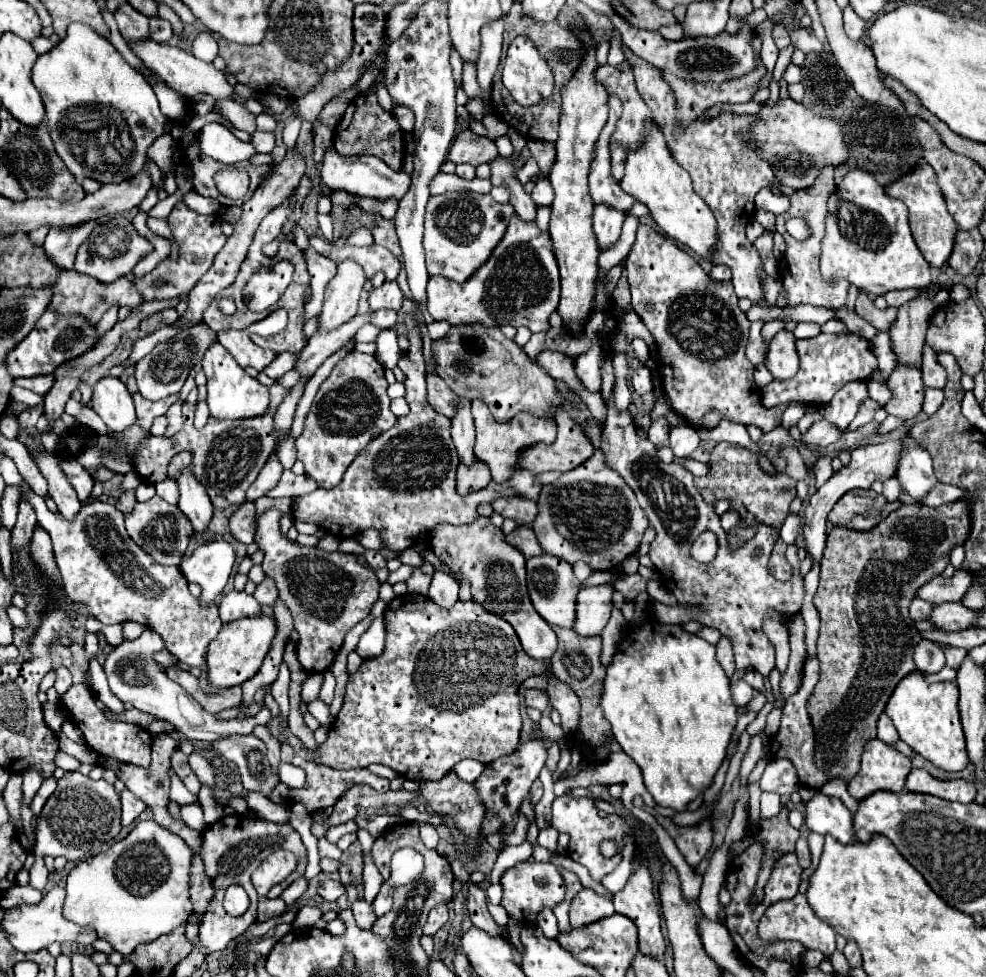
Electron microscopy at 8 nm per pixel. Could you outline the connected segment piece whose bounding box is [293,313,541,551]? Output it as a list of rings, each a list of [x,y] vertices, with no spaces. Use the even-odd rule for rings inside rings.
[[[413,313],[405,317],[409,327],[409,349],[399,359],[399,369],[407,375],[407,403],[411,413],[399,417],[397,423],[375,437],[349,465],[343,475],[343,481],[335,489],[315,489],[309,495],[297,497],[293,503],[293,517],[297,521],[315,523],[319,529],[335,537],[355,537],[367,529],[377,529],[385,547],[391,551],[403,551],[411,543],[415,543],[419,529],[427,527],[431,531],[439,523],[463,525],[475,519],[475,509],[479,503],[489,503],[503,495],[525,495],[537,501],[541,491],[541,483],[535,481],[533,473],[527,469],[513,469],[511,481],[503,485],[487,485],[487,489],[479,489],[475,493],[461,495],[457,491],[457,453],[449,433],[449,419],[433,411],[427,403],[425,391],[425,361],[421,353],[421,331],[417,327],[417,319]]]

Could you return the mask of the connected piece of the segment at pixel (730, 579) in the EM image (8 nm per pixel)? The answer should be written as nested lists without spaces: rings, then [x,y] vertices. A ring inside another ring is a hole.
[[[613,399],[607,403],[607,409],[607,423],[601,433],[601,451],[607,457],[607,465],[615,469],[615,473],[619,473],[623,481],[627,481],[627,485],[633,489],[641,509],[647,513],[649,523],[655,529],[657,537],[649,545],[649,557],[663,579],[663,587],[671,591],[679,603],[701,603],[707,613],[711,613],[701,615],[697,621],[707,627],[715,627],[721,631],[721,635],[733,639],[737,669],[745,671],[751,667],[767,677],[769,671],[775,667],[775,649],[761,631],[761,621],[767,615],[781,615],[783,619],[795,615],[801,609],[805,597],[805,583],[799,573],[801,561],[797,555],[797,545],[789,545],[789,563],[793,567],[793,577],[787,583],[777,581],[767,571],[771,549],[779,539],[779,529],[759,523],[755,525],[755,537],[733,551],[729,547],[727,533],[721,529],[715,505],[705,503],[701,491],[693,483],[693,473],[677,463],[661,463],[657,457],[657,447],[649,439],[641,441],[633,437],[635,425],[629,411],[619,413],[613,407]],[[703,531],[713,531],[719,537],[719,551],[711,563],[699,563],[689,553],[691,543]],[[755,547],[763,551],[759,559],[753,559]]]

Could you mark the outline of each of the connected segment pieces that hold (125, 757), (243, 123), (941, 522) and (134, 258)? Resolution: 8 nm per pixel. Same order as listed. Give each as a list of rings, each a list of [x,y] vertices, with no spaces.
[[[79,683],[79,685],[71,685],[71,689],[67,689],[67,693],[61,695],[61,705],[65,707],[65,711],[71,715],[71,719],[75,721],[75,725],[83,731],[83,737],[87,741],[87,745],[101,755],[119,759],[123,763],[135,763],[141,767],[149,767],[151,763],[151,747],[145,747],[145,739],[143,739],[143,729],[131,723],[123,723],[123,721],[111,721],[103,715],[103,711],[97,709],[95,705],[95,697],[93,691]]]
[[[223,99],[223,101],[215,101],[215,109],[223,109],[223,115],[241,131],[253,133],[255,131],[255,115],[247,113],[247,109],[243,109],[243,105],[235,103],[233,99]]]
[[[955,501],[955,503],[947,503],[947,505],[941,505],[941,507],[927,507],[927,505],[901,505],[897,511],[889,513],[875,529],[871,531],[849,531],[849,529],[843,529],[843,527],[833,527],[827,535],[827,545],[825,545],[825,553],[823,553],[823,561],[821,561],[821,577],[819,577],[819,587],[817,587],[817,593],[813,597],[813,603],[819,611],[819,617],[821,617],[821,629],[819,629],[819,639],[817,639],[817,657],[821,661],[821,669],[819,669],[819,683],[815,685],[809,701],[807,701],[807,711],[811,715],[811,721],[813,721],[813,727],[815,727],[815,765],[819,769],[823,769],[823,773],[827,773],[827,777],[831,779],[841,779],[845,783],[849,783],[855,773],[859,771],[859,763],[861,763],[861,751],[863,751],[863,745],[867,739],[873,739],[877,737],[877,719],[879,715],[883,713],[893,689],[897,687],[897,683],[915,669],[915,663],[913,663],[913,649],[915,645],[923,639],[921,637],[921,631],[915,627],[915,621],[911,621],[909,617],[909,603],[911,599],[917,595],[917,591],[929,583],[933,577],[937,577],[939,573],[943,573],[943,569],[947,567],[949,563],[949,551],[955,543],[963,543],[967,539],[967,533],[969,533],[969,509],[963,501]]]
[[[111,217],[105,223],[95,225],[95,229],[91,231],[91,237],[87,237],[87,241],[79,247],[77,251],[77,259],[75,259],[75,269],[79,273],[87,273],[103,283],[111,283],[117,277],[129,275],[131,269],[147,255],[151,253],[151,243],[135,233],[135,227],[131,221],[127,221],[125,217]]]

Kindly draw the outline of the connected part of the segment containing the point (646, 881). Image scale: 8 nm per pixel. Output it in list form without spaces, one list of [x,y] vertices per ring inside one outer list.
[[[637,867],[627,885],[613,895],[615,911],[629,917],[639,929],[639,951],[645,955],[663,955],[665,939],[659,927],[659,905],[653,895],[653,881],[647,867]]]

